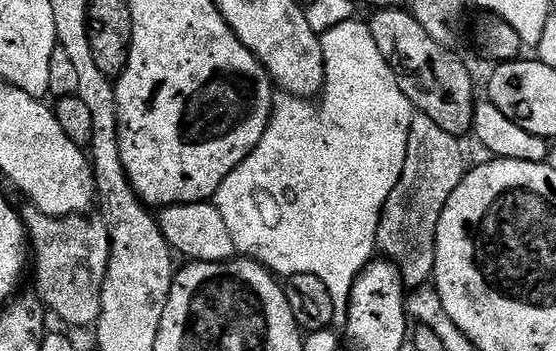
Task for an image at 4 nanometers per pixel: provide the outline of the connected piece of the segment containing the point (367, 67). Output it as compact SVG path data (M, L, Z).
M354 19L347 23L339 23L339 27L335 31L336 37L337 65L328 66L325 86L319 94L321 106L313 105L317 103L303 97L274 96L273 114L263 139L259 139L255 151L251 151L251 155L247 155L247 159L243 159L243 163L239 163L239 167L235 171L231 171L231 175L227 175L227 179L223 179L215 198L215 204L219 215L223 215L223 223L227 223L227 231L231 231L231 239L235 243L237 253L242 258L259 262L270 273L281 279L291 275L319 275L319 279L323 279L323 284L327 286L327 291L331 291L331 303L335 303L333 325L344 327L347 323L351 287L355 287L355 279L364 271L365 266L374 260L381 211L385 208L395 183L399 183L401 165L407 163L407 135L411 120L411 106L407 95L403 95L403 91L399 87L392 65L381 54L381 45L375 43L369 26L364 20Z

